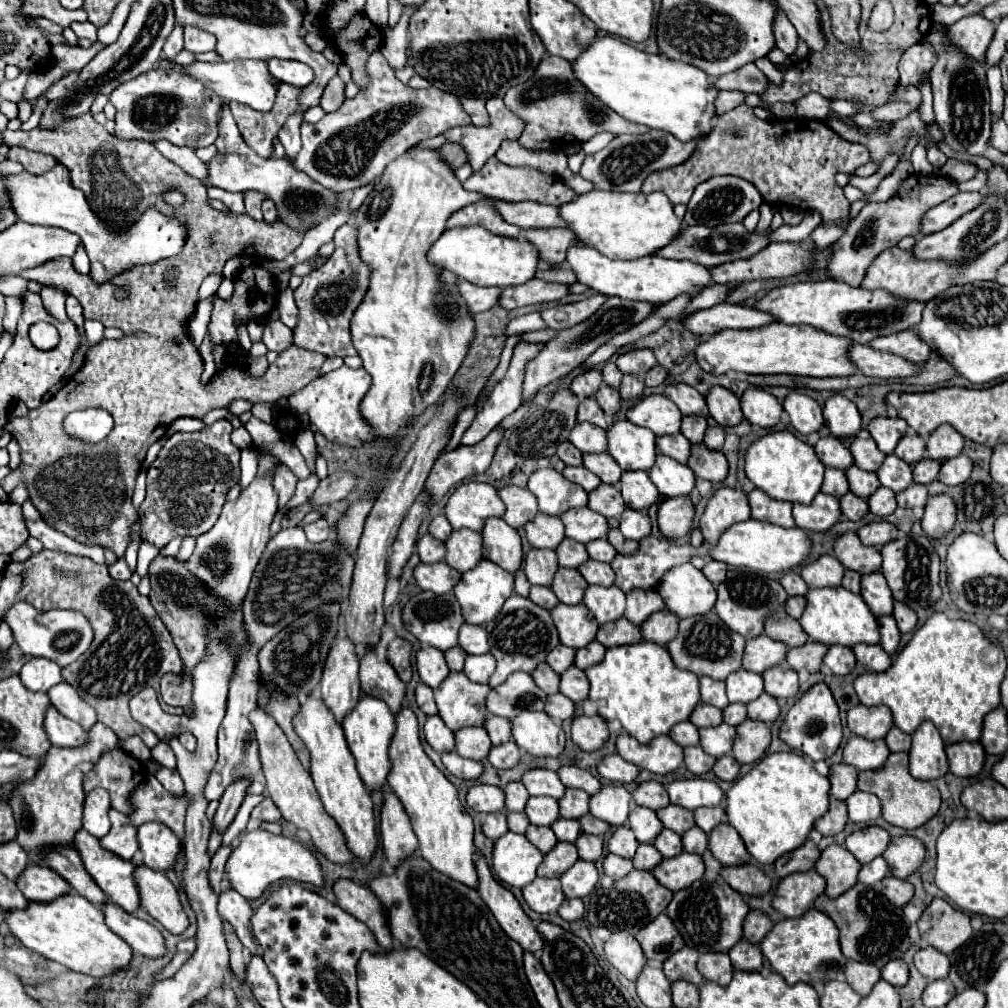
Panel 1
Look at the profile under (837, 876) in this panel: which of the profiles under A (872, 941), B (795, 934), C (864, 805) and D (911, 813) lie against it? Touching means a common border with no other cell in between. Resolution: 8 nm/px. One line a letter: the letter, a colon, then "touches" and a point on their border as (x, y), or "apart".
A: touches (841, 894)
B: apart
C: apart
D: apart

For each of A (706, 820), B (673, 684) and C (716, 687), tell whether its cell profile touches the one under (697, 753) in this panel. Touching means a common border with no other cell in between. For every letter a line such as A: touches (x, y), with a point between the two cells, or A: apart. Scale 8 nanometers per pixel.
A: apart
B: apart
C: apart

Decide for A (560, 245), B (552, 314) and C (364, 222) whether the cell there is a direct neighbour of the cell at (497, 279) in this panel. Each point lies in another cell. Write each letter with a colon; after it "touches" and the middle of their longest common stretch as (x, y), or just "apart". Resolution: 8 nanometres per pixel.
A: touches (533, 245)
B: apart
C: touches (434, 263)

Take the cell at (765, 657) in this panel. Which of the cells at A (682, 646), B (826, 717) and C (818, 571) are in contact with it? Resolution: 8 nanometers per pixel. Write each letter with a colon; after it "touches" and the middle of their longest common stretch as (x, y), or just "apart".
A: touches (743, 654)
B: apart
C: apart

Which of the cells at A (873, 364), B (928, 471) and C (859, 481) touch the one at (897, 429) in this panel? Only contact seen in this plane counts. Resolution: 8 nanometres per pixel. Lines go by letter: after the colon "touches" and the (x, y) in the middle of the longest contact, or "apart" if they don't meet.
A: apart
B: apart
C: apart

